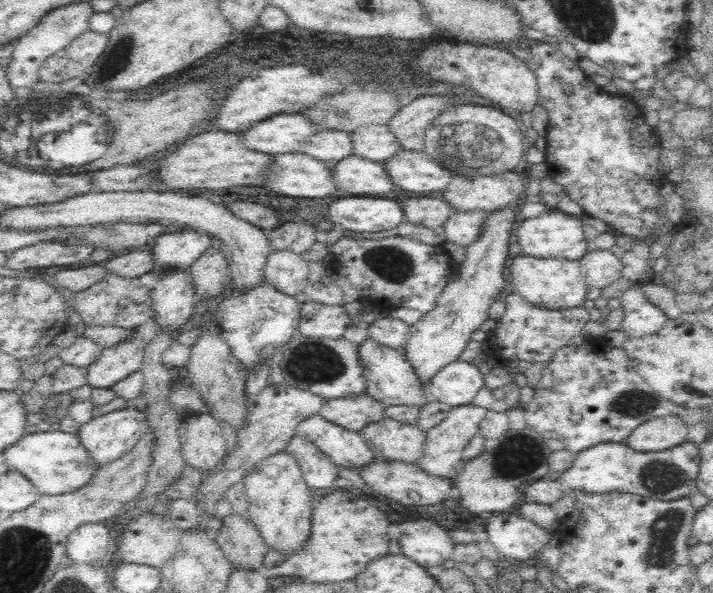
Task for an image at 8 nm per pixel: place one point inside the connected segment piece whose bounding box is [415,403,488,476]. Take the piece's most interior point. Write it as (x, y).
(444, 443)

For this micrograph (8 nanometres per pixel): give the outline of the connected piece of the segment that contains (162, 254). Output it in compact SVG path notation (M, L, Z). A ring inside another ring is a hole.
M192 229L177 230L158 236L150 251L154 268L150 270L156 279L166 271L189 271L190 266L215 242L206 233Z

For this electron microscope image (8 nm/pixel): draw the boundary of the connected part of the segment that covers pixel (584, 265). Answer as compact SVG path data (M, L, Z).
M590 248L579 261L581 262L581 273L589 287L606 288L622 276L623 264L610 252L610 249Z

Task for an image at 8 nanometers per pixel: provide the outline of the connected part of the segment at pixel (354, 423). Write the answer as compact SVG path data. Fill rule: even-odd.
M358 394L348 398L330 399L318 414L332 423L352 431L360 432L373 422L385 417L384 404L370 395Z

